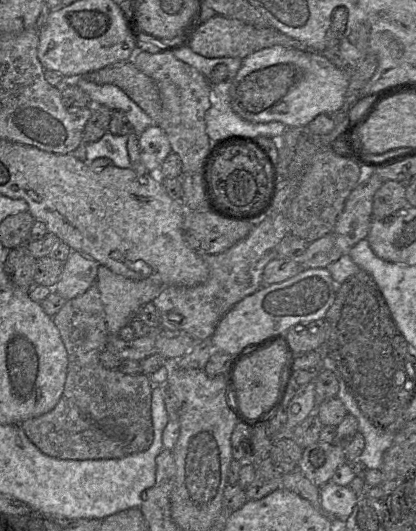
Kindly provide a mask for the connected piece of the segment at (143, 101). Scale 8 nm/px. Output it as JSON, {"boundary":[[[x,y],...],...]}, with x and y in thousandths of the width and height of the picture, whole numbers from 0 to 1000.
{"boundary":[[[315,115],[269,121],[200,145],[231,158],[272,158],[293,168],[368,228],[385,234],[389,194],[373,154]]]}

